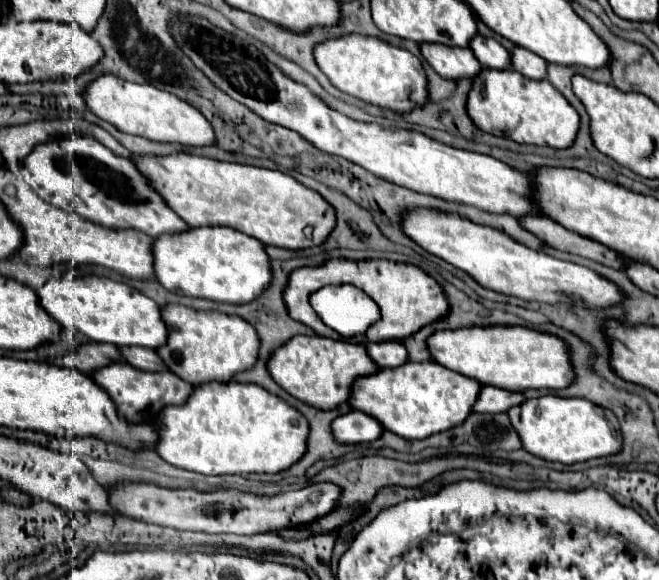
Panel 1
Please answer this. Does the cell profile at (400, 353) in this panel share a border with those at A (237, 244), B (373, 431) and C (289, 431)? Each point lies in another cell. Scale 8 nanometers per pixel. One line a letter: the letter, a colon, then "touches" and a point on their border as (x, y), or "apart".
A: apart
B: apart
C: apart

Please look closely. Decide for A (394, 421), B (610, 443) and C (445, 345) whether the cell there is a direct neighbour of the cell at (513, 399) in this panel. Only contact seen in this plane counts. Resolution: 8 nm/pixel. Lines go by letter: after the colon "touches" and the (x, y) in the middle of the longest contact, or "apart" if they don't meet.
A: touches (476, 399)
B: touches (515, 405)
C: touches (502, 388)

